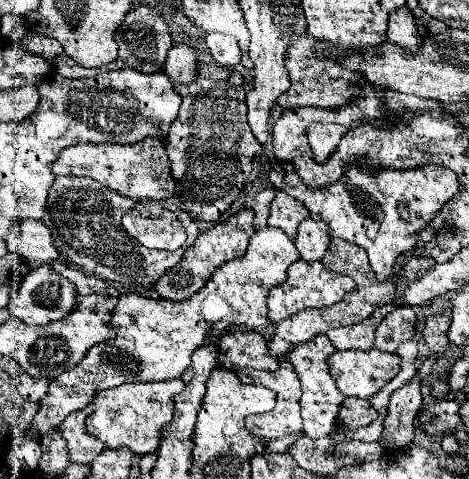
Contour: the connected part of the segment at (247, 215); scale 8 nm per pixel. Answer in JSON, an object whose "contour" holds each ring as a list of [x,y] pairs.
{"contour":[[[243,209],[235,215],[231,215],[229,221],[219,223],[213,229],[199,233],[197,241],[183,253],[183,261],[177,263],[173,269],[169,269],[169,273],[165,273],[165,277],[161,277],[161,281],[157,285],[159,295],[169,301],[183,301],[183,299],[191,297],[209,281],[209,277],[217,269],[217,265],[245,255],[249,237],[253,233],[255,233],[255,227],[253,227],[253,211],[251,209]]]}

